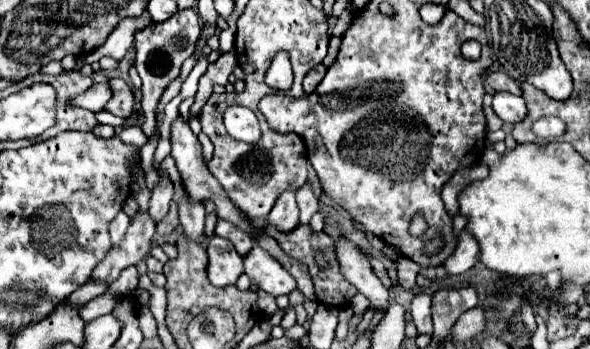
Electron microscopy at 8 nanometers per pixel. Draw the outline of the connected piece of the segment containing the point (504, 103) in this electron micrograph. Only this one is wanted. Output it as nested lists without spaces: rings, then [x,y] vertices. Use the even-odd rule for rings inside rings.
[[[509,92],[493,94],[493,110],[503,122],[511,122],[511,124],[517,124],[527,116],[525,100],[521,96],[515,96]]]

